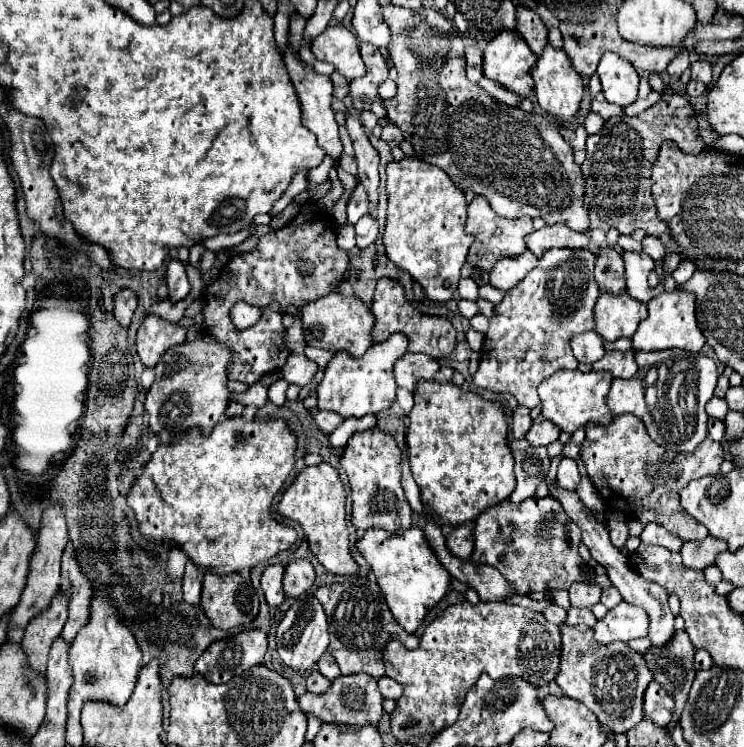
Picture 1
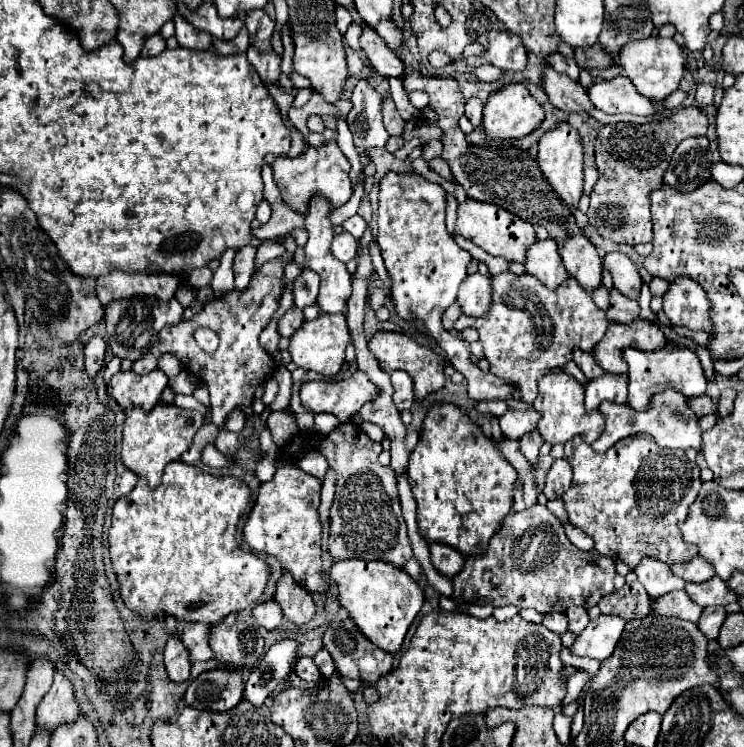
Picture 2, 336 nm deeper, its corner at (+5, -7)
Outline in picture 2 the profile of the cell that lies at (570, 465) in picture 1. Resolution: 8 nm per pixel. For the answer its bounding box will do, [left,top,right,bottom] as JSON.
[544,459,572,501]

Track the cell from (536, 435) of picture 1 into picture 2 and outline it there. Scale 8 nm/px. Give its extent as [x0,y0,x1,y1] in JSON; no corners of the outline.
[500,407,540,439]

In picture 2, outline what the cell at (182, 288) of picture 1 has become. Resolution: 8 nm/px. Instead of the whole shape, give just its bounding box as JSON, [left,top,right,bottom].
[106,297,182,361]

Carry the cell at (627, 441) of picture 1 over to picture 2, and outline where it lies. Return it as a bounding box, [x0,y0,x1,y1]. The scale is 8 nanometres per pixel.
[562,433,702,569]

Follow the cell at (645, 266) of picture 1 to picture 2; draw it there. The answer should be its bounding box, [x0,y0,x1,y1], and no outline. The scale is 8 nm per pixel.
[604,253,642,299]

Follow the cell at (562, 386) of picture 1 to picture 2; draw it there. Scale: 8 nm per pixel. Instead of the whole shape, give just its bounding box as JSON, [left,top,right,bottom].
[534,373,604,445]

